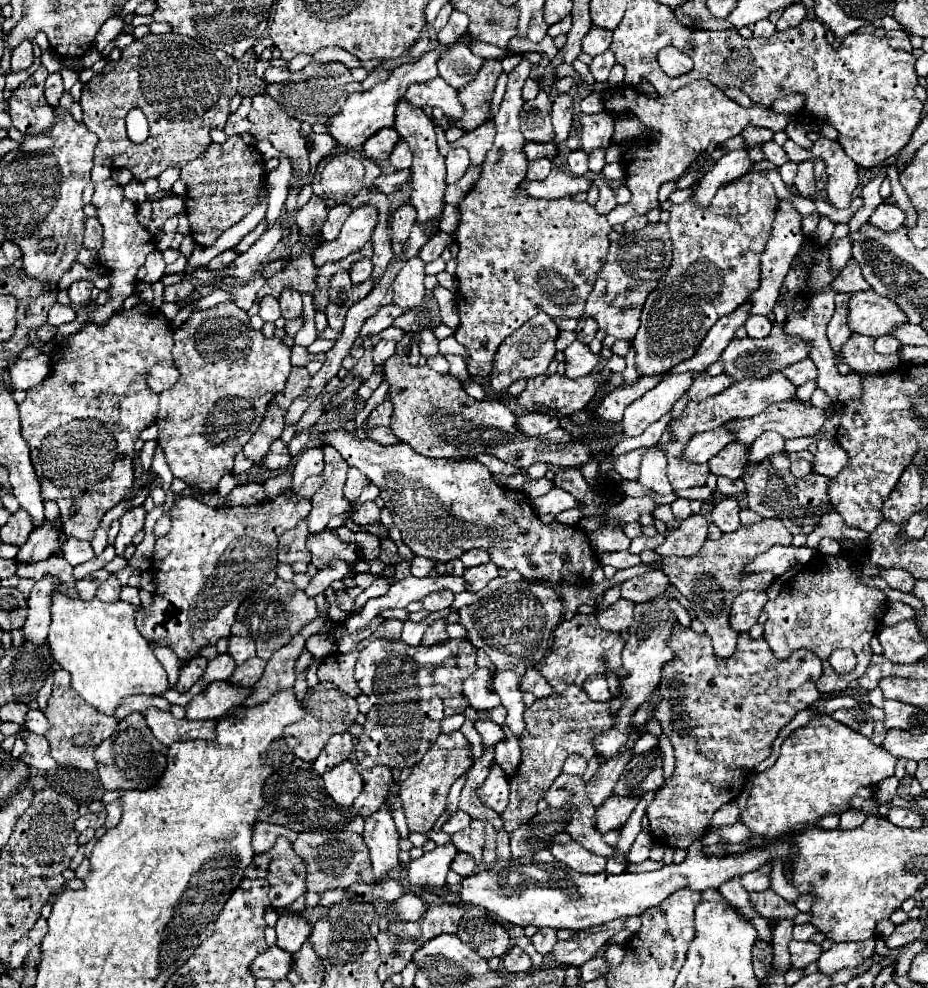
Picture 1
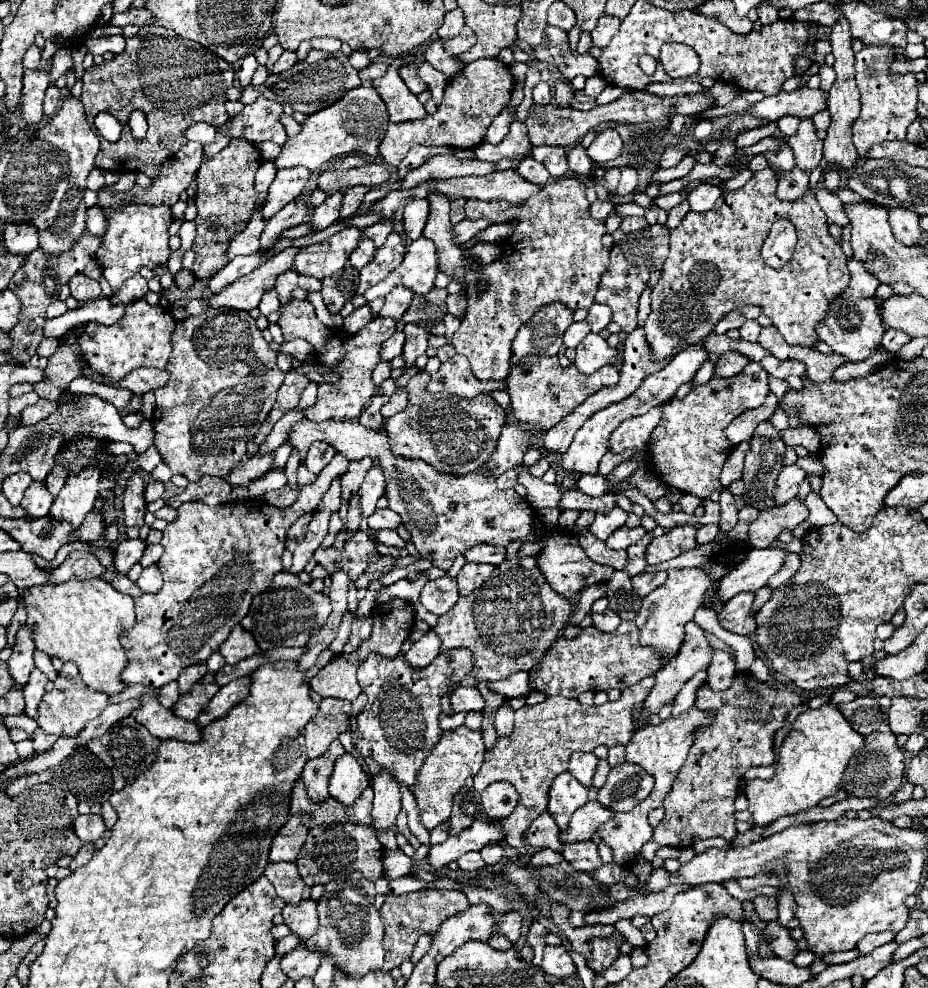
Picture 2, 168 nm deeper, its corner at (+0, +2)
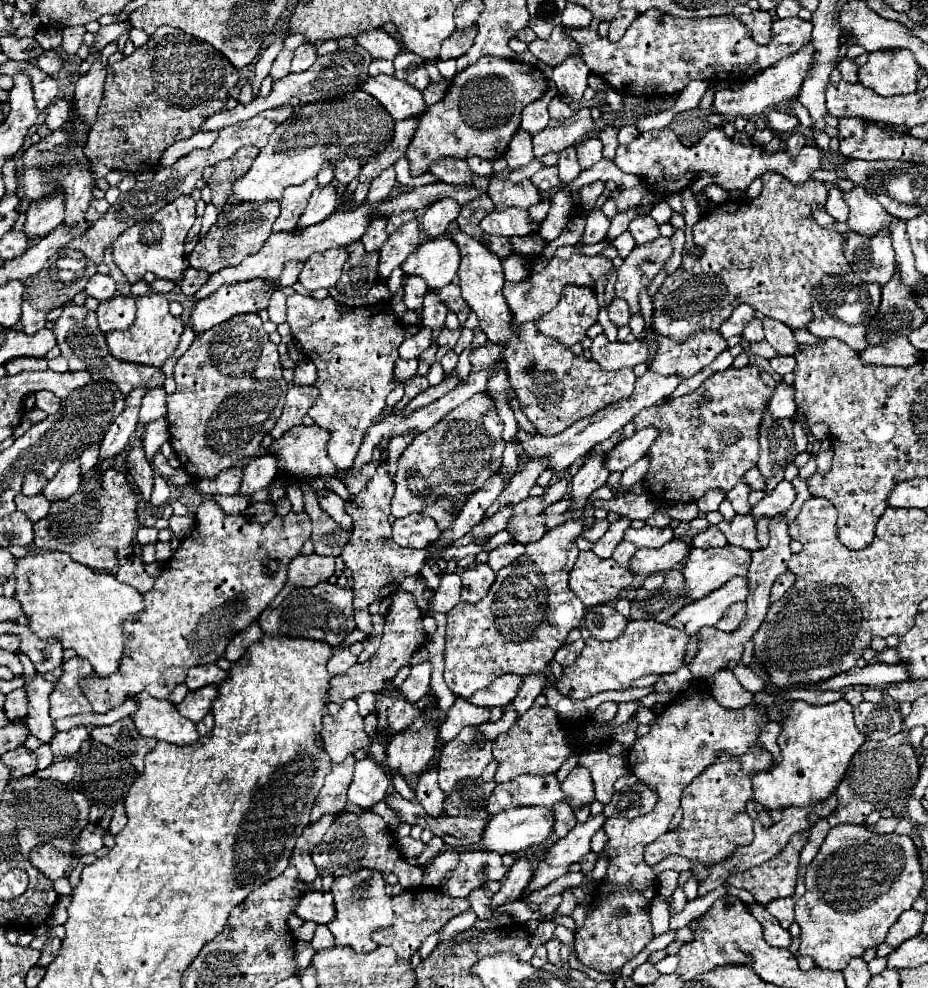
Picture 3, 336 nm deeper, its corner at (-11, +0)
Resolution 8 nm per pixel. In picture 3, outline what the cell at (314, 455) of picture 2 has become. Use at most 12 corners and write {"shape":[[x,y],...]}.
{"shape":[[286,303],[318,369],[308,415],[352,467],[398,387],[404,325],[390,303]]}

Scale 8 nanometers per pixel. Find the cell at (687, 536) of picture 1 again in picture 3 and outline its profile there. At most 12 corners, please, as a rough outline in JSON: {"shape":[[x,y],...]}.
{"shape":[[674,539],[660,549],[638,549],[628,571],[642,577],[680,565],[688,545]]}

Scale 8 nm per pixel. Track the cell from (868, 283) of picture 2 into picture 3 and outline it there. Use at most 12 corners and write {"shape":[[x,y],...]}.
{"shape":[[846,231],[844,255],[866,283],[886,285],[896,269],[888,231]]}

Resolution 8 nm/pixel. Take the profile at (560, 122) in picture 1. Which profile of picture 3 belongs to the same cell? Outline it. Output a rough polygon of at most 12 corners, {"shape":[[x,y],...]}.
{"shape":[[580,55],[554,67],[558,91],[580,101],[588,87],[588,67]]}

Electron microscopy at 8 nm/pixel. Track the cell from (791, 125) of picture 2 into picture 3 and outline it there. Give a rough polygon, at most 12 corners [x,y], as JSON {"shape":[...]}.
{"shape":[[772,109],[768,125],[776,133],[798,127],[798,119],[788,111]]}

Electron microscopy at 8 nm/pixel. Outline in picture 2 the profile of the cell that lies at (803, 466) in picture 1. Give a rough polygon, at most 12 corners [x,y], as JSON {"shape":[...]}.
{"shape":[[799,465],[779,473],[775,503],[793,499],[807,473]]}

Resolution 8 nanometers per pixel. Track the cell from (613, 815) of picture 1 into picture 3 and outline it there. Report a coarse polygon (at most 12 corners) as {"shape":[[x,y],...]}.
{"shape":[[604,815],[588,817],[538,861],[524,889],[544,889],[590,851]]}

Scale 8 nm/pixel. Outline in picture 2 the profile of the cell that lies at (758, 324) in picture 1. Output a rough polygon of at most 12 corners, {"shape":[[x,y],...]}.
{"shape":[[747,321],[739,331],[741,339],[757,341],[761,325]]}

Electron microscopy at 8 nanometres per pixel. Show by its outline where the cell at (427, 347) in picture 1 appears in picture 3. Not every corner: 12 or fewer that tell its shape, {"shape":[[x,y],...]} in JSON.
{"shape":[[442,327],[436,343],[454,347],[460,329],[450,331]]}

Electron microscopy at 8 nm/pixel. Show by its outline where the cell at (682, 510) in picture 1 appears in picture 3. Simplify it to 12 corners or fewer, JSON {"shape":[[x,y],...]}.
{"shape":[[712,489],[696,501],[698,509],[718,511],[726,499],[724,491]]}

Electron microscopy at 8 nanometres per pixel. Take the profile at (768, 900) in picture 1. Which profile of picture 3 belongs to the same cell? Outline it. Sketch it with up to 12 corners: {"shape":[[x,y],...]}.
{"shape":[[776,899],[766,909],[784,929],[794,923],[794,899]]}

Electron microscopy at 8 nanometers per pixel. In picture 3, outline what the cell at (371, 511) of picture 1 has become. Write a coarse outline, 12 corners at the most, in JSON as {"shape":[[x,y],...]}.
{"shape":[[424,513],[394,521],[400,547],[426,549],[440,537],[436,521]]}

